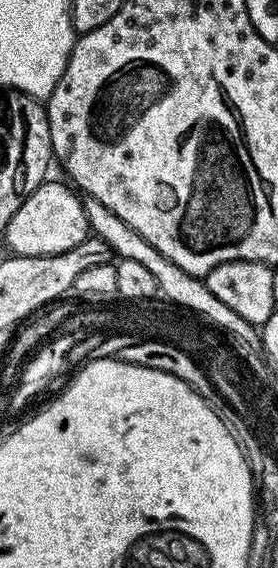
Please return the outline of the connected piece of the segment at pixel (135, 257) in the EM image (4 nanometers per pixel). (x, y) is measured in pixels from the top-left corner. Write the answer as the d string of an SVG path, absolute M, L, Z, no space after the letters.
M92 195L83 199L83 208L90 234L94 238L105 241L105 245L109 245L109 249L119 259L138 261L139 264L145 265L145 269L149 269L149 273L153 273L153 278L157 280L159 295L162 298L199 314L201 319L208 319L212 328L224 327L236 340L251 341L256 338L256 328L252 327L249 321L245 321L245 317L237 317L237 313L233 313L233 309L229 309L229 305L222 303L218 297L213 297L213 293L209 293L206 282L200 276L185 273L181 265L173 265L169 257L161 257L161 253L157 253L157 249L153 249L153 245L149 245L149 241L145 241L145 237L137 233L137 229L129 229L129 225L125 225L125 221L121 221L121 217L113 213L113 209L105 209L105 205L101 205L101 201L97 201L97 197Z

